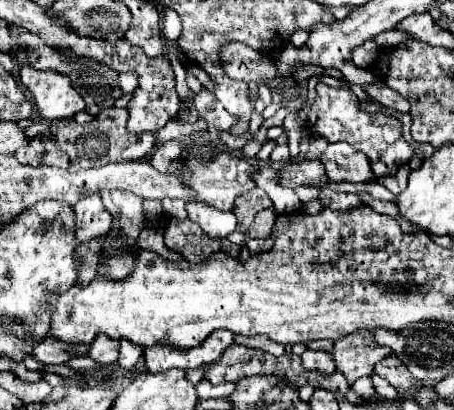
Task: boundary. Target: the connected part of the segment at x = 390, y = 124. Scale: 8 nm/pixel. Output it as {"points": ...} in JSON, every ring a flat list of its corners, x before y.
{"points":[[321,81,317,85,321,85,321,95,315,95,307,117,307,127,317,129,315,137,325,137,329,143,347,141,351,147,363,151,369,157,371,171,379,177,393,175,401,163,407,163,411,159,413,149,403,139,401,123,395,117,361,109,361,103,351,89,333,89]]}

